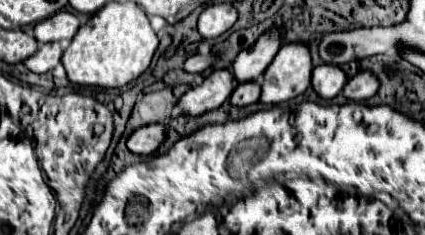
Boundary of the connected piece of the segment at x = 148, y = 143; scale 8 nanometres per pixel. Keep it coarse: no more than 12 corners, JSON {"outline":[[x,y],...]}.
{"outline":[[166,123],[144,125],[128,135],[126,147],[152,155],[166,137]]}

